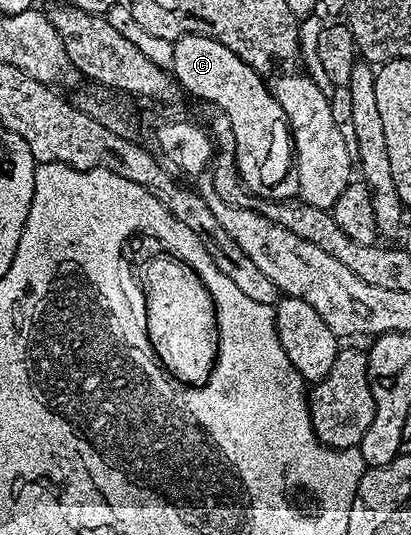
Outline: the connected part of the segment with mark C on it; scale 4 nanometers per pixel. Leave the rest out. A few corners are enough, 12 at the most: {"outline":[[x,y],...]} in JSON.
{"outline":[[172,41],[174,80],[226,112],[238,174],[298,195],[293,133],[262,73],[223,42]]}

